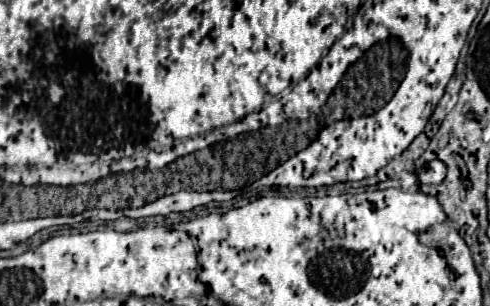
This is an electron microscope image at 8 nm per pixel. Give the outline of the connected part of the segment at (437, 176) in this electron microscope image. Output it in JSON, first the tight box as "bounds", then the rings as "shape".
{"bounds":[419,161,445,185],"shape":[[[441,161],[427,163],[419,173],[419,181],[427,185],[439,185],[443,183],[443,179],[445,179],[445,165]]]}

